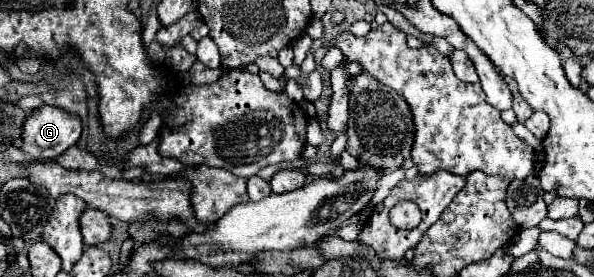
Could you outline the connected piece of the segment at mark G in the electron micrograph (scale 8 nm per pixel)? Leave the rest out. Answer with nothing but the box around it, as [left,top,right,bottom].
[23,105,81,161]

